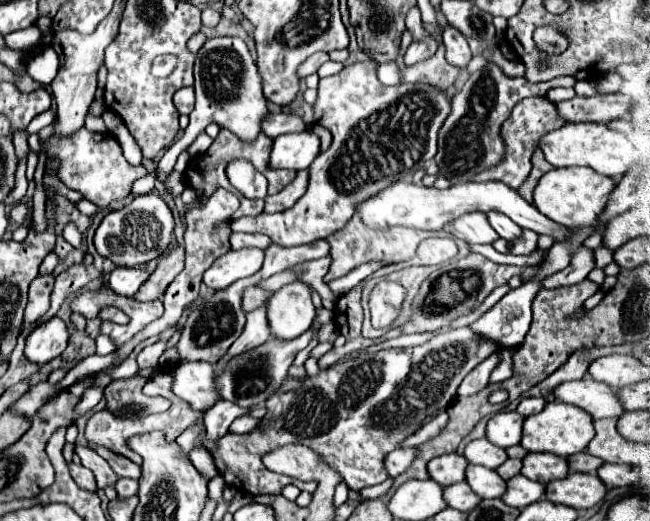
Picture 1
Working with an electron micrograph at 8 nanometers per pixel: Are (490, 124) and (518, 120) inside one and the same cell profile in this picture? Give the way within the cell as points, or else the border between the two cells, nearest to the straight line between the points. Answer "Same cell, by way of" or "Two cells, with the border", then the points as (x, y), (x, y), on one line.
Two cells, with the border (497, 163), (502, 161), (504, 155), (504, 145), (502, 138), (499, 137), (500, 126), (508, 119), (514, 106), (529, 97), (546, 97)

